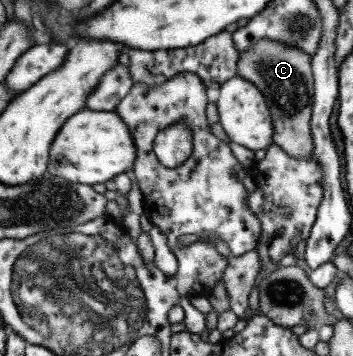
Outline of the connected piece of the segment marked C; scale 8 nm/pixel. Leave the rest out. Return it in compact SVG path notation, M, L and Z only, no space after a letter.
M261 38L255 40L245 51L238 53L236 61L236 75L254 84L258 92L262 94L272 123L272 144L276 144L280 150L290 157L304 157L307 159L313 154L313 143L309 129L309 119L312 108L313 77L309 65L310 56L299 48L288 46L280 41Z

